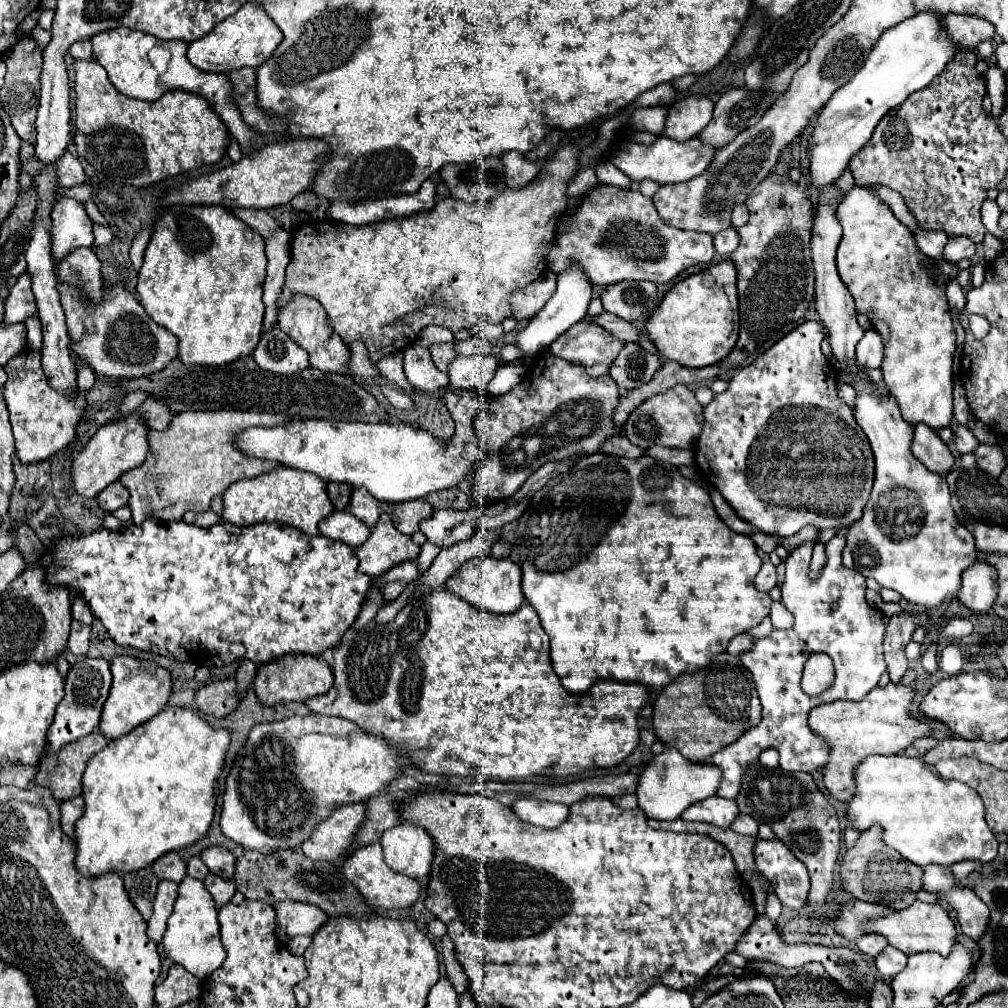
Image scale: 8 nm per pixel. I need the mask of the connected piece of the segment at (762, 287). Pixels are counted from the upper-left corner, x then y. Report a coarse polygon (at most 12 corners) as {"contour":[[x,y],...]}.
{"contour":[[795,143],[745,201],[731,255],[741,333],[717,365],[665,361],[625,391],[645,399],[739,369],[793,331],[813,301],[809,191]]}

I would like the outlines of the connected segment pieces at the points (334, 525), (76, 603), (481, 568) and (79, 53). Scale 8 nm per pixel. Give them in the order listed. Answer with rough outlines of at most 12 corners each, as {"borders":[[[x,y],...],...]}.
{"borders":[[[333,511],[319,523],[329,539],[359,547],[369,527],[347,511]],[[81,595],[73,597],[73,619],[91,625],[93,613]],[[469,559],[445,587],[497,615],[525,601],[521,567]],[[77,41],[69,53],[75,59],[93,59],[91,41]]]}

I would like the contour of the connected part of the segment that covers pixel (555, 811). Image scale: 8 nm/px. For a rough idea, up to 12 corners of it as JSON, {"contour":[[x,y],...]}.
{"contour":[[519,797],[511,809],[523,823],[561,825],[567,805]]}

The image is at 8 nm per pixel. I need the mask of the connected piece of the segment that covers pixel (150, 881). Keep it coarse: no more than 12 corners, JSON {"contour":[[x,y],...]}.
{"contour":[[151,867],[125,873],[133,905],[147,921],[159,879]]}

